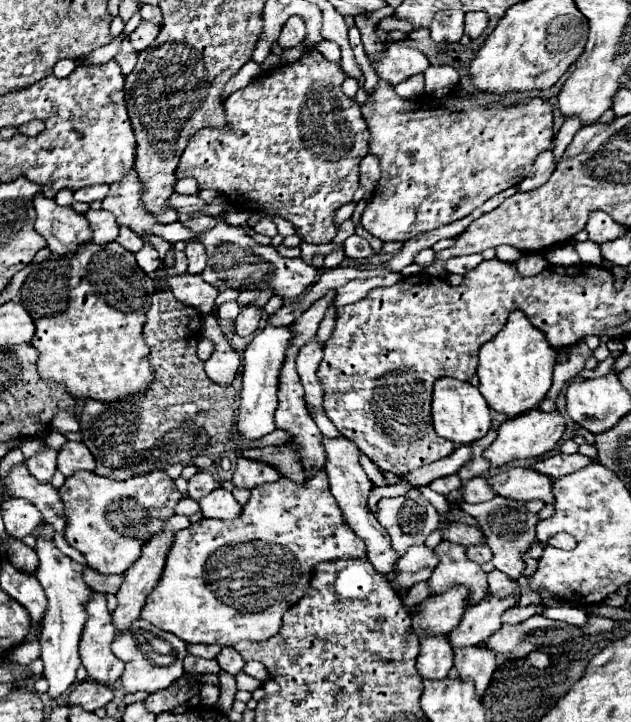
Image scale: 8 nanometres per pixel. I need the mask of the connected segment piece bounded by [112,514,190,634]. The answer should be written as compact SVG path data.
M172 516L164 530L158 532L156 536L152 536L152 540L148 540L148 544L144 544L142 548L142 556L140 560L136 560L136 564L124 574L124 584L120 586L116 598L118 598L118 608L112 612L112 622L114 622L114 628L118 634L122 634L124 630L128 630L132 626L134 620L140 618L140 612L144 608L144 602L146 602L146 596L152 592L152 588L156 586L160 574L162 574L162 568L164 568L164 560L166 560L166 554L168 554L168 548L172 546L174 542L174 532L176 530L182 530L182 528L188 528L190 526L190 520L186 516Z

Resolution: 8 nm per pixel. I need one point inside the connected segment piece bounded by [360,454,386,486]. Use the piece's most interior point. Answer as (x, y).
(376, 476)

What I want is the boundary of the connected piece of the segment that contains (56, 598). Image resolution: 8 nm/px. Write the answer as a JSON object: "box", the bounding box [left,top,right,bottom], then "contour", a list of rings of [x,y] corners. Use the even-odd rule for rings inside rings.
{"box":[36,538,92,698],"contour":[[[38,538],[36,542],[36,554],[38,554],[38,568],[36,578],[40,580],[46,598],[48,608],[42,618],[42,630],[40,630],[40,658],[44,662],[44,676],[50,682],[48,694],[52,698],[58,698],[70,690],[70,686],[76,682],[76,670],[80,666],[78,658],[78,642],[84,630],[84,624],[88,620],[86,602],[92,596],[92,590],[82,580],[82,564],[70,560],[64,556],[52,540]]]}

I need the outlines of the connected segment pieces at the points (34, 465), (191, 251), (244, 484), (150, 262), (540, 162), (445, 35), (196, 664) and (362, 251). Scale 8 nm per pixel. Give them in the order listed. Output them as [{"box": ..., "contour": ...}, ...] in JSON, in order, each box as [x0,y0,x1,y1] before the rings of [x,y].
[{"box":[28,446,58,482],"contour":[[[44,446],[44,448],[40,448],[36,452],[36,456],[32,456],[28,460],[28,470],[32,472],[32,476],[36,480],[50,482],[52,476],[54,476],[54,472],[56,472],[56,456],[58,456],[58,452],[54,448]]]},{"box":[186,240,206,274],"contour":[[[188,240],[186,256],[188,256],[188,272],[190,274],[200,274],[206,268],[206,252],[198,240]]]},{"box":[232,458,280,488],"contour":[[[238,458],[232,482],[238,488],[256,488],[258,484],[274,482],[276,478],[280,478],[280,472],[276,472],[276,468],[272,468],[270,464],[248,460],[248,458]]]},{"box":[136,244,160,274],"contour":[[[144,244],[142,250],[136,252],[136,262],[138,266],[146,272],[146,274],[154,274],[160,266],[160,258],[158,258],[158,252],[154,250],[152,244]]]},{"box":[518,150,556,192],"contour":[[[552,150],[542,152],[536,158],[530,174],[518,184],[518,192],[530,192],[532,188],[540,188],[540,184],[546,184],[550,180],[554,168],[556,168],[556,162],[552,158]]]},{"box":[430,12,464,44],"contour":[[[440,12],[430,24],[430,34],[436,44],[458,42],[464,34],[464,12]]]},{"box":[183,654,221,674],"contour":[[[188,654],[188,656],[184,658],[183,668],[186,672],[190,672],[190,674],[218,674],[221,670],[216,659],[207,660],[198,658],[198,656],[192,656],[192,654]]]},{"box":[344,234,374,260],"contour":[[[352,234],[346,242],[344,242],[344,254],[348,258],[354,258],[354,260],[362,260],[362,258],[368,258],[374,254],[374,250],[370,248],[370,244],[360,238],[358,234]]]}]

